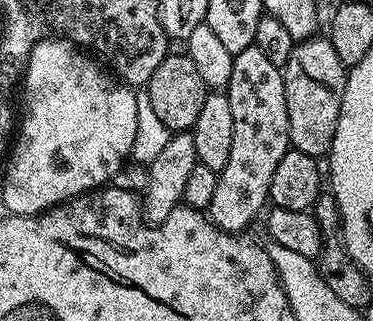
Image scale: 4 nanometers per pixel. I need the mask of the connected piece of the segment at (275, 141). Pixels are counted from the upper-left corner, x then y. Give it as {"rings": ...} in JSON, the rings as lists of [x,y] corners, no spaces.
{"rings":[[[252,45],[234,55],[226,93],[234,119],[234,137],[230,144],[230,160],[226,160],[226,168],[218,172],[218,188],[214,188],[214,198],[206,213],[218,228],[244,232],[259,216],[260,209],[262,214],[269,205],[270,180],[274,180],[274,172],[290,148],[290,120],[286,116],[281,67],[270,64],[262,48]]]}

